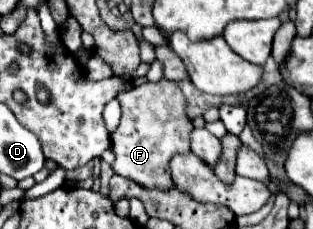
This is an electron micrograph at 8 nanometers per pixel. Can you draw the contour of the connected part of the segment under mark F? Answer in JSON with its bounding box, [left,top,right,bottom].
[110,79,192,189]

